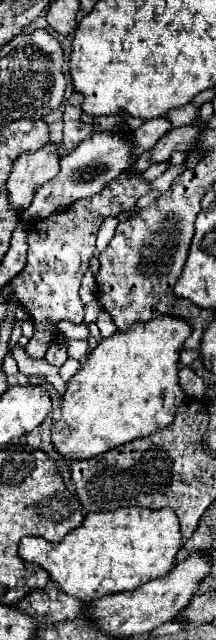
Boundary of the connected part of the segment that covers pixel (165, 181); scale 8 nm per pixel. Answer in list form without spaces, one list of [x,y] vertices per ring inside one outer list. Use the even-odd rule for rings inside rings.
[[[170,166],[170,168],[160,176],[160,178],[156,178],[156,180],[152,180],[152,182],[150,182],[150,192],[164,194],[164,192],[170,188],[172,180],[174,180],[180,172],[182,172],[182,166]]]

